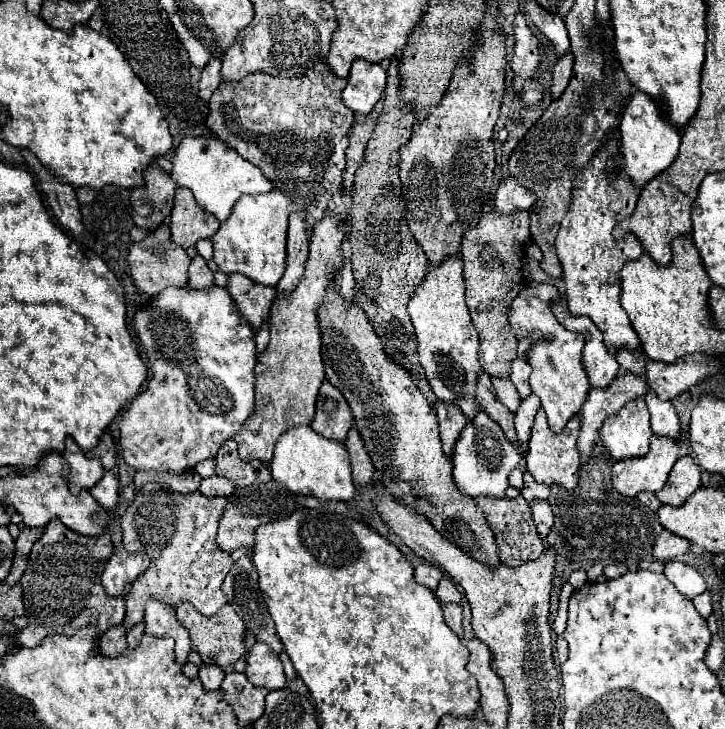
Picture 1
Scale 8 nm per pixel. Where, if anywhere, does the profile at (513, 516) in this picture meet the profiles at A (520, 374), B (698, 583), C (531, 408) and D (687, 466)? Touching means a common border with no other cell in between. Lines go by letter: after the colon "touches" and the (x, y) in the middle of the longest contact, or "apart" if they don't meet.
A: apart
B: apart
C: apart
D: apart

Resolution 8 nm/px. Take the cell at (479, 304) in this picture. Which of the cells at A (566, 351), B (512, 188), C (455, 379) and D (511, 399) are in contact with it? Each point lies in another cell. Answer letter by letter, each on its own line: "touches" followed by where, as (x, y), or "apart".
A: touches (509, 308)
B: touches (510, 213)
C: touches (470, 313)
D: touches (499, 376)

